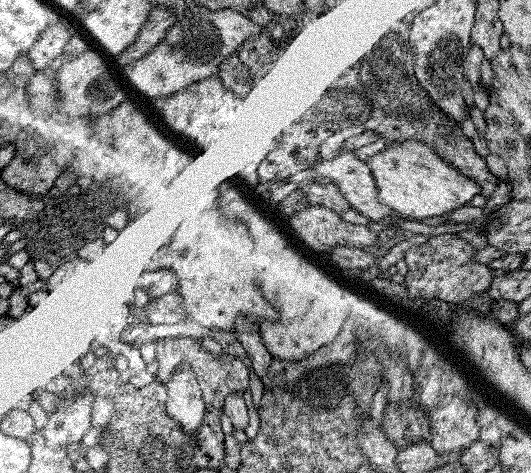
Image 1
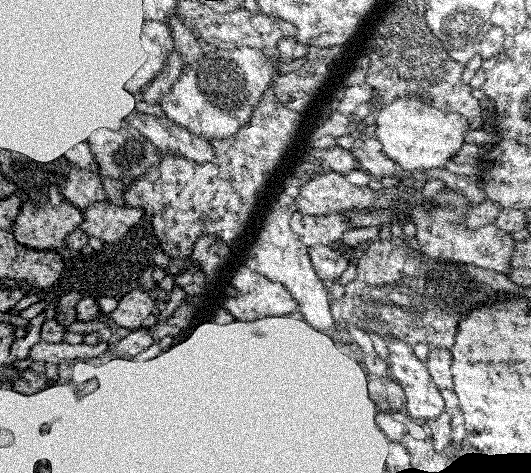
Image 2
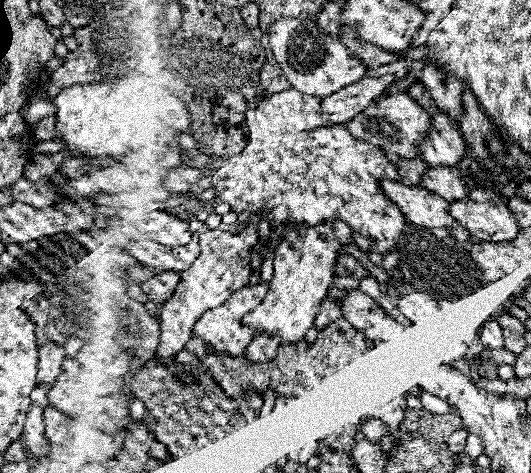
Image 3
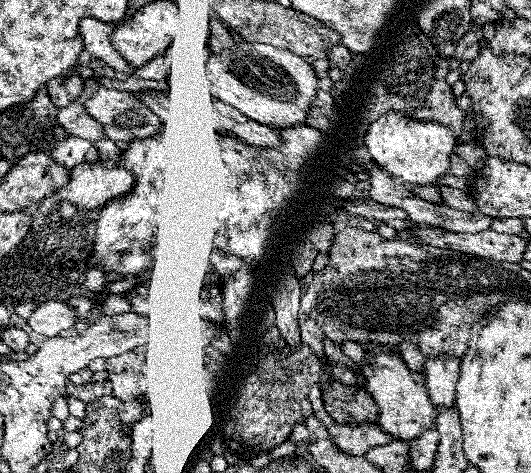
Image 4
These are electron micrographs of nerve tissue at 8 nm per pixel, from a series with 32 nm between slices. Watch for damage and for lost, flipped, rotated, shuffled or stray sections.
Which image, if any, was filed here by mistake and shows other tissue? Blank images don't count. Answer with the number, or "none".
none

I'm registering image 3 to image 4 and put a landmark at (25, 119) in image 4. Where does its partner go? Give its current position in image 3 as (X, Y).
(494, 154)

